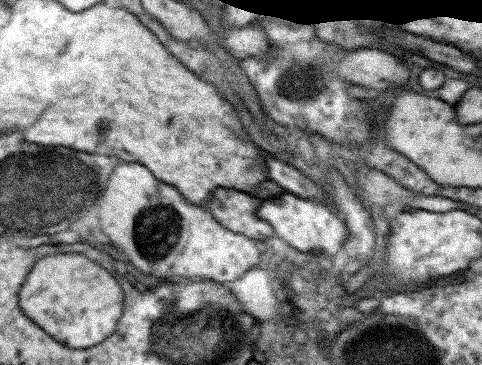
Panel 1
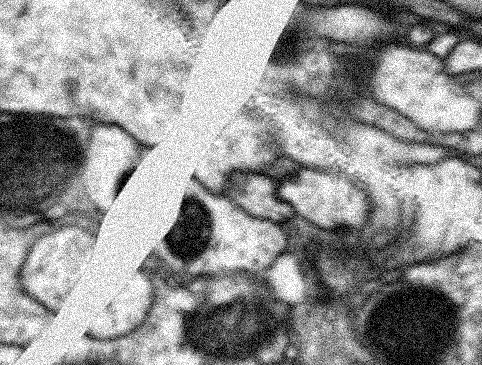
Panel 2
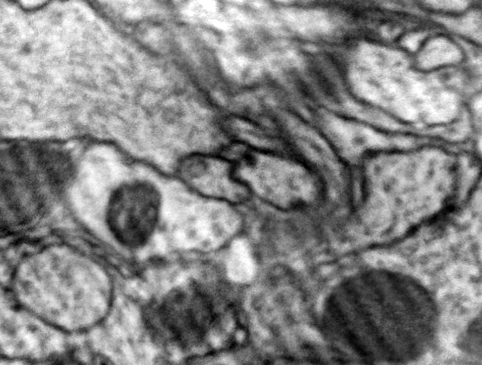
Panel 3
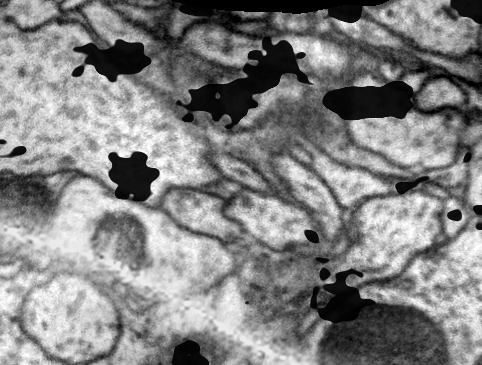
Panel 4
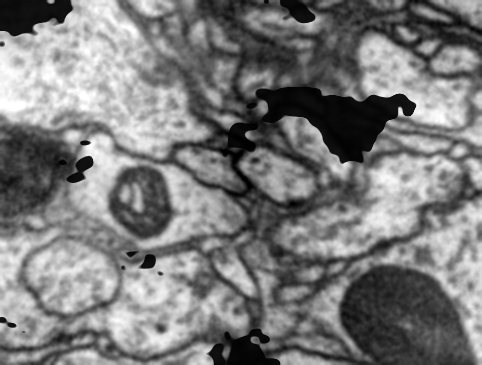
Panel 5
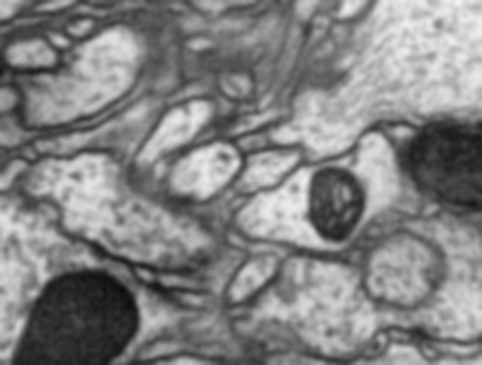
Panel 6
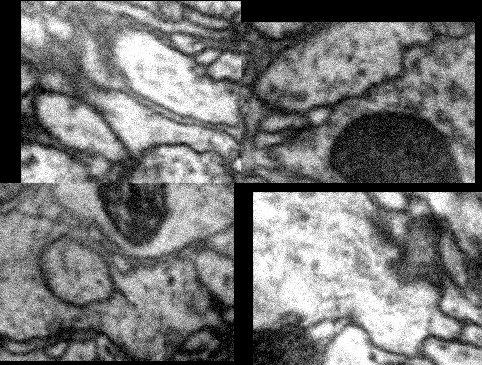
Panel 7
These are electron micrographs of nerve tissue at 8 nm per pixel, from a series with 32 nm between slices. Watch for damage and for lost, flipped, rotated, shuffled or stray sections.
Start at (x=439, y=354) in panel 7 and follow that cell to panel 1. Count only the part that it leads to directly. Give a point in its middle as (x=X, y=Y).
(x=237, y=211)

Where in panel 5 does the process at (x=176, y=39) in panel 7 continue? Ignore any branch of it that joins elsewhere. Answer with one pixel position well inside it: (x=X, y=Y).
(x=406, y=35)

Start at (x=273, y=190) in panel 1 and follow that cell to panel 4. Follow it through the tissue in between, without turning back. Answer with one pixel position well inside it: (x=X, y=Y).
(x=225, y=190)

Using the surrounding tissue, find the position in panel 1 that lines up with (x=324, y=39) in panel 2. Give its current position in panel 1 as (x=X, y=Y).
(x=341, y=82)

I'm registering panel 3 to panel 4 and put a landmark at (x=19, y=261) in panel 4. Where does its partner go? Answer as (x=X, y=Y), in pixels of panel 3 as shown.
(x=11, y=234)

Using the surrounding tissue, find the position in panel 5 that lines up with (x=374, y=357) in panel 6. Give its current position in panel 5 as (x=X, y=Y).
(x=110, y=358)

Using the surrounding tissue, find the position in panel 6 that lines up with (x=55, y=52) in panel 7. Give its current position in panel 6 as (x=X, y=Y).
(x=205, y=63)

